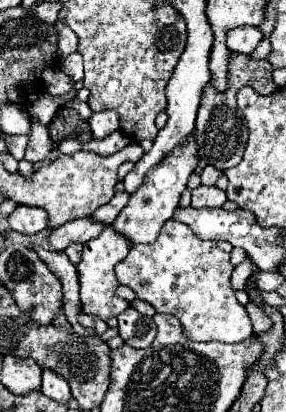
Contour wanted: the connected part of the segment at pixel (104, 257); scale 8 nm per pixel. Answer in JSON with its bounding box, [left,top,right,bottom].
[77,226,133,320]

